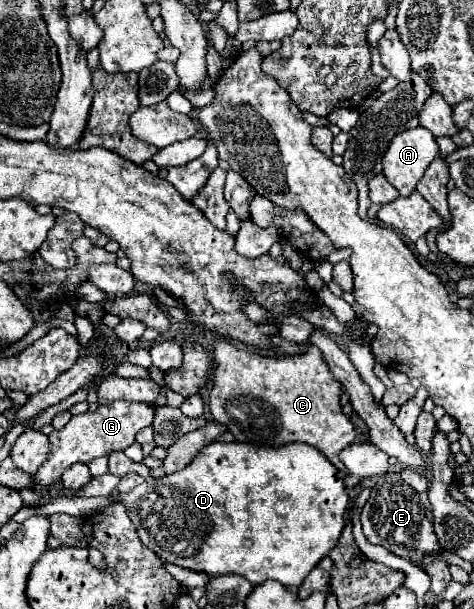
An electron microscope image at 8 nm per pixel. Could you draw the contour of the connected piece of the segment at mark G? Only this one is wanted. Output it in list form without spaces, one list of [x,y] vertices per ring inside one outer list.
[[[126,400],[98,406],[94,412],[84,412],[84,414],[72,416],[70,422],[62,430],[54,430],[50,434],[50,444],[52,444],[52,456],[50,458],[52,460],[48,460],[44,466],[38,468],[38,472],[34,476],[32,490],[36,494],[40,494],[46,488],[52,488],[56,482],[60,482],[64,470],[76,462],[88,464],[90,460],[100,458],[100,456],[108,456],[114,450],[128,448],[130,444],[134,444],[136,432],[150,426],[152,418],[154,418],[154,406],[152,404],[126,402]]]

